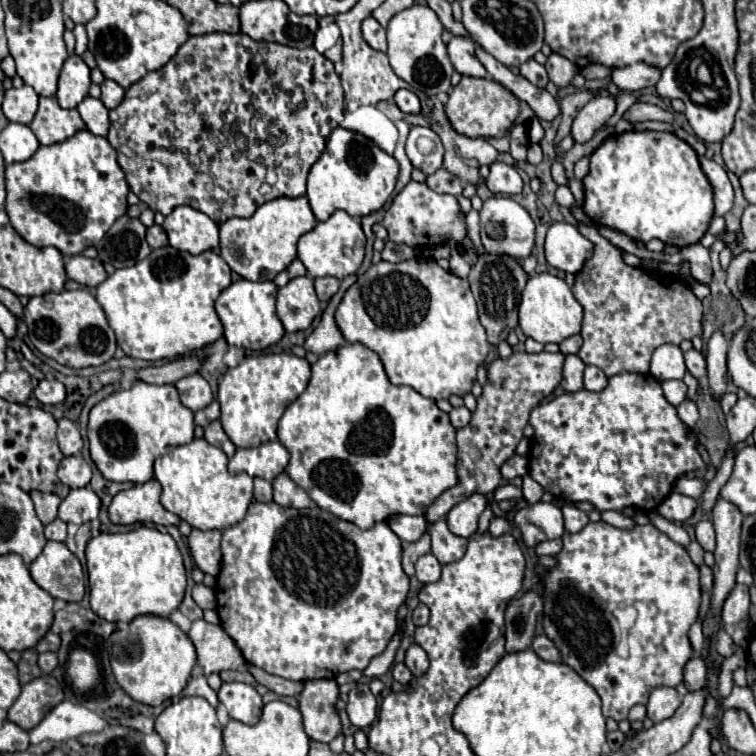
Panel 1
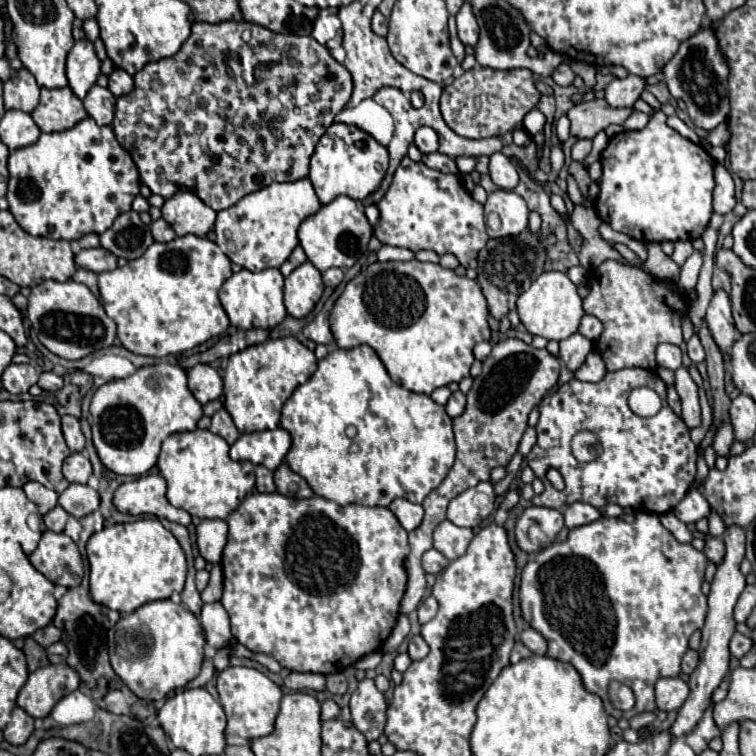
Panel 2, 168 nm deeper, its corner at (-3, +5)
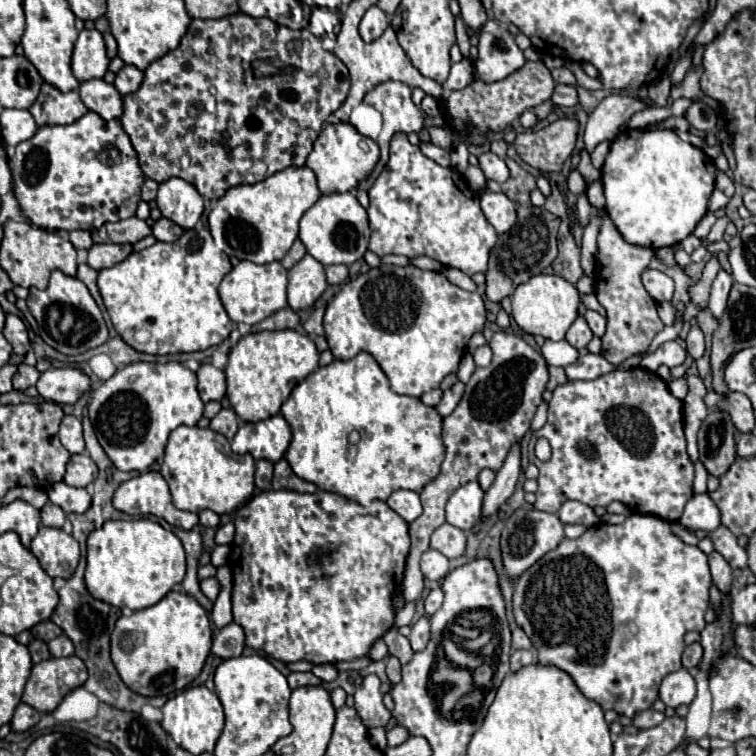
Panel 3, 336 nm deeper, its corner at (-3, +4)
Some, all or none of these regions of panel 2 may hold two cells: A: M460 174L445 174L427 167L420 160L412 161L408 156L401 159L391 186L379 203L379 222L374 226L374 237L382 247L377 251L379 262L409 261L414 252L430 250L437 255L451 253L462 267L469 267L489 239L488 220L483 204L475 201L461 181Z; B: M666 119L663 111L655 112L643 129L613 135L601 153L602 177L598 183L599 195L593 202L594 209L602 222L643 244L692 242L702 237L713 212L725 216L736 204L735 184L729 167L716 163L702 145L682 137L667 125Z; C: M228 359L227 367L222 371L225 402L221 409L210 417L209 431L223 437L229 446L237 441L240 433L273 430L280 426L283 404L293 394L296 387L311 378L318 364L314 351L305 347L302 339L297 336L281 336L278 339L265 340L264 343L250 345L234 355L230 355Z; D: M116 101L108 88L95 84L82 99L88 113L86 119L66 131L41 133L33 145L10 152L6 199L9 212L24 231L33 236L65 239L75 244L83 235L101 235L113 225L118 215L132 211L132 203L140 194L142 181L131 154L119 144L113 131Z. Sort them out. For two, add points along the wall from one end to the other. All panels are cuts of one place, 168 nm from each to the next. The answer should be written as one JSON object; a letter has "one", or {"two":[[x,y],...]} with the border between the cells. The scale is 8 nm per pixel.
{"A":{"two":[[382,246],[384,244],[401,246],[414,251]]},"B":{"two":[[717,163],[713,168],[714,186],[711,193],[711,206],[714,211]]},"C":{"two":[[223,405],[232,419],[240,432]]},"D":{"two":[[87,116],[90,116],[99,125],[109,124],[111,126]]}}

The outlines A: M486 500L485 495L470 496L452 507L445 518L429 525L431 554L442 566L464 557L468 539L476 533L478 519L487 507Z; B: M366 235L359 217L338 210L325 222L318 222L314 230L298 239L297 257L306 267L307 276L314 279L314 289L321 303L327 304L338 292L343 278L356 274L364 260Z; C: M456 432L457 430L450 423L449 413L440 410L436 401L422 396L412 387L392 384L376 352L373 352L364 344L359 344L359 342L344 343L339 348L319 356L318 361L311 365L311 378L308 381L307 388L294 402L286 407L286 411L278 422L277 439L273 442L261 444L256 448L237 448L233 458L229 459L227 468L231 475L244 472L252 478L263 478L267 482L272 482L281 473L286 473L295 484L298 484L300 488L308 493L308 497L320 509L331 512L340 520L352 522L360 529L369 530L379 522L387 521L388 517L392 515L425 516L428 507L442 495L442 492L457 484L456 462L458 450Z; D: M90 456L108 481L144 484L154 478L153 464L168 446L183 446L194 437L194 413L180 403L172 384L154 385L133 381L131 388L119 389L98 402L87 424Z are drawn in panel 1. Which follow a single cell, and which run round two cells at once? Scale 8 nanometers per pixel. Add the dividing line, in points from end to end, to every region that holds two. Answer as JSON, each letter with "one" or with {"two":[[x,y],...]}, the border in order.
{"A":{"two":[[445,518],[447,527],[455,535],[460,535],[467,539]]},"B":{"two":[[314,279],[316,277],[333,276],[340,281]]},"C":{"two":[[277,438],[289,454],[285,472]]},"D":"one"}

